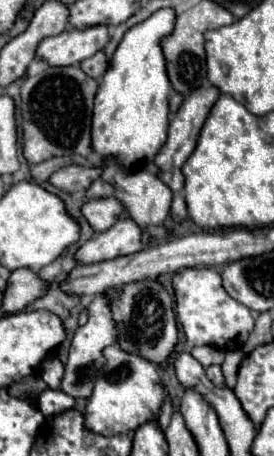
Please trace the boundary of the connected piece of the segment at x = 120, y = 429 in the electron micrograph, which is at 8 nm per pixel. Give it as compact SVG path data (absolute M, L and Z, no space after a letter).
M117 344L105 348L105 356L107 366L97 374L93 394L87 400L85 426L103 436L115 436L127 434L129 430L137 430L145 422L155 420L167 398L167 390L157 366L153 362L147 362L145 358L139 358L137 354L119 350Z

